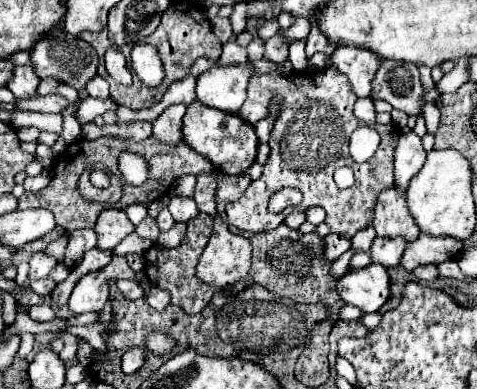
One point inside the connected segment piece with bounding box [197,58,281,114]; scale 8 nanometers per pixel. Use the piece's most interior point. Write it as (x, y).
(225, 87)

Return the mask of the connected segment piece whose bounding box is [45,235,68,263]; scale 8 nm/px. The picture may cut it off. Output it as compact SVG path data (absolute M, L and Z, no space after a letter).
M62 235L54 242L51 242L45 249L45 252L51 254L58 263L62 263L64 259L64 252L67 246L67 236Z

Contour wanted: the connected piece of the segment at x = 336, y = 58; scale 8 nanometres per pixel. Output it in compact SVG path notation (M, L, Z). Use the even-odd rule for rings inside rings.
M351 46L337 48L337 52L331 58L333 58L333 66L349 78L355 94L359 98L369 98L371 82L383 58L375 56L375 52L367 48L351 48Z

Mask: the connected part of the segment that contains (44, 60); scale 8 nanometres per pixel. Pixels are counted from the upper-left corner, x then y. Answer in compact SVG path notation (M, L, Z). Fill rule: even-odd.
M63 26L49 30L41 40L37 40L31 48L31 64L39 78L55 78L63 84L73 86L75 90L83 90L85 84L97 74L97 52L93 46L83 44L77 36L67 36Z

